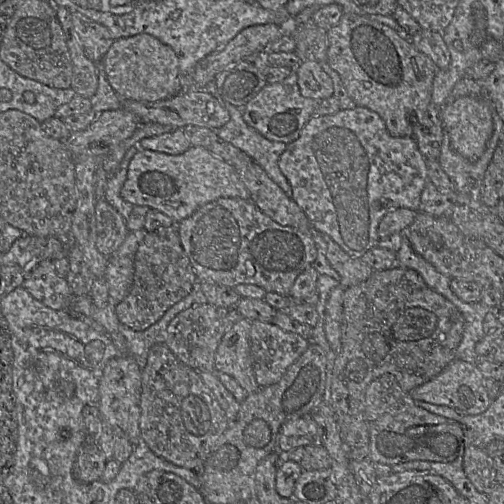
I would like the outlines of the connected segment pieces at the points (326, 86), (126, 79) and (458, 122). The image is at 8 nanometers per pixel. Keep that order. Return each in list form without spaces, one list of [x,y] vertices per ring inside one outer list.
[[[312,57],[298,65],[296,75],[300,92],[304,97],[323,100],[333,96],[332,78],[325,72],[320,62]]]
[[[141,33],[115,39],[103,58],[111,87],[123,98],[137,101],[160,101],[183,90],[183,77],[175,51],[158,38]]]
[[[463,96],[439,109],[452,148],[468,161],[477,161],[493,134],[490,103],[480,97]]]

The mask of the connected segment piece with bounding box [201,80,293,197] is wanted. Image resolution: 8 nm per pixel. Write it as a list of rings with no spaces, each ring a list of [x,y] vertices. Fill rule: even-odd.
[[[215,80],[201,90],[207,90],[218,97],[230,114],[229,121],[215,129],[217,135],[233,146],[247,153],[277,183],[288,197],[292,197],[292,187],[279,167],[279,157],[287,148],[287,144],[269,140],[244,120],[244,109],[225,101],[218,95]]]

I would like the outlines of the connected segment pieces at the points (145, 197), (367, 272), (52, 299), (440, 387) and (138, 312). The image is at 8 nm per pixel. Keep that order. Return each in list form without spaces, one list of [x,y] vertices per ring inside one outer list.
[[[191,145],[185,152],[171,155],[163,152],[139,149],[128,166],[127,178],[121,196],[135,205],[154,208],[168,215],[175,223],[192,215],[202,205],[222,197],[250,199],[251,195],[236,168],[202,146]]]
[[[321,232],[317,233],[320,234],[322,239],[327,244],[327,261],[331,265],[331,267],[339,274],[340,276],[340,285],[344,288],[351,287],[357,285],[365,280],[367,280],[371,274],[373,273],[373,269],[365,264],[360,258],[355,258],[348,255],[338,244],[336,244],[328,235],[323,234]]]
[[[51,260],[37,264],[22,285],[34,298],[54,310],[67,310],[74,297],[66,277],[58,274]]]
[[[458,358],[451,361],[437,376],[413,389],[410,394],[415,401],[448,406],[462,415],[481,414],[489,408],[492,401],[480,369]]]
[[[163,226],[147,232],[134,257],[134,273],[127,296],[115,305],[119,323],[140,331],[154,324],[175,303],[184,298],[197,276],[183,250],[178,226]]]

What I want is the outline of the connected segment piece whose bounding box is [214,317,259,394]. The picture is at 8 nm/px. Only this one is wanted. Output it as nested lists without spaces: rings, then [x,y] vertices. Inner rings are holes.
[[[240,318],[223,335],[215,352],[214,368],[233,377],[248,393],[258,389],[250,356],[250,321]]]

